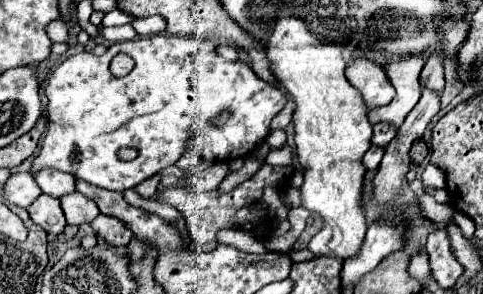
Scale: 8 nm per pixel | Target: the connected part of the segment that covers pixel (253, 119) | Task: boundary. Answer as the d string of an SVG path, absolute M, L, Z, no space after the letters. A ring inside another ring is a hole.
M159 34L159 36L151 36L151 38L135 38L135 40L127 40L127 42L121 42L121 44L113 44L103 56L95 56L93 52L87 52L87 50L85 50L85 52L81 52L81 54L75 54L75 56L67 58L59 68L53 70L53 74L51 74L51 78L49 78L49 84L47 84L47 88L45 88L45 94L47 94L47 98L49 98L49 104L47 104L47 134L45 134L45 138L43 138L43 142L41 142L39 154L35 156L35 160L33 160L33 164L31 164L31 174L41 172L43 168L55 168L55 170L61 170L61 172L69 172L69 174L73 174L75 178L85 180L85 182L89 182L89 184L93 184L93 186L97 186L97 188L123 192L123 190L135 188L135 186L141 184L143 180L155 176L159 170L163 170L163 168L175 164L175 162L179 160L179 156L183 154L183 150L185 150L187 142L191 140L191 136L195 136L197 133L202 134L204 132L203 138L205 144L204 150L201 152L201 157L206 161L223 162L226 161L227 158L239 158L239 156L245 156L245 154L249 154L251 150L255 150L255 146L261 144L261 142L265 140L265 136L269 134L269 122L271 122L271 118L283 108L283 94L281 94L279 90L275 90L275 88L273 88L273 90L263 88L263 80L257 78L255 72L249 70L247 64L243 64L243 62L239 62L239 60L237 60L237 62L227 62L227 60L215 56L213 50L215 50L215 44L213 44L213 42L207 42L207 40L201 40L201 38L181 38L181 36L163 36L163 34ZM119 52L123 52L123 54L127 54L127 56L131 56L131 58L135 60L135 68L133 68L125 78L115 78L115 76L111 76L111 72L109 72L109 64L111 64L111 60L113 60L113 56L117 56ZM221 110L229 110L229 112L231 112L231 120L229 120L225 126L216 127L212 125L211 121L213 116L217 116ZM125 146L135 148L135 150L139 152L139 156L137 156L135 160L131 160L131 162L123 162L121 158L117 158L117 150L121 150L121 148L125 148Z

